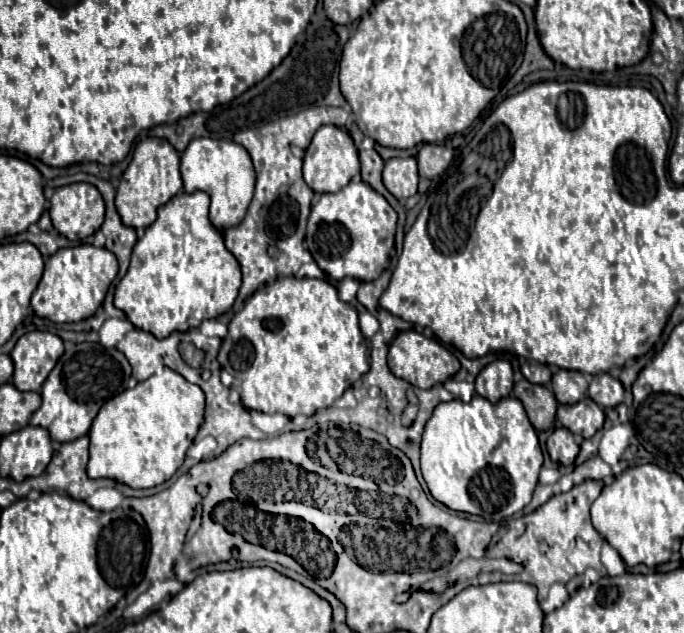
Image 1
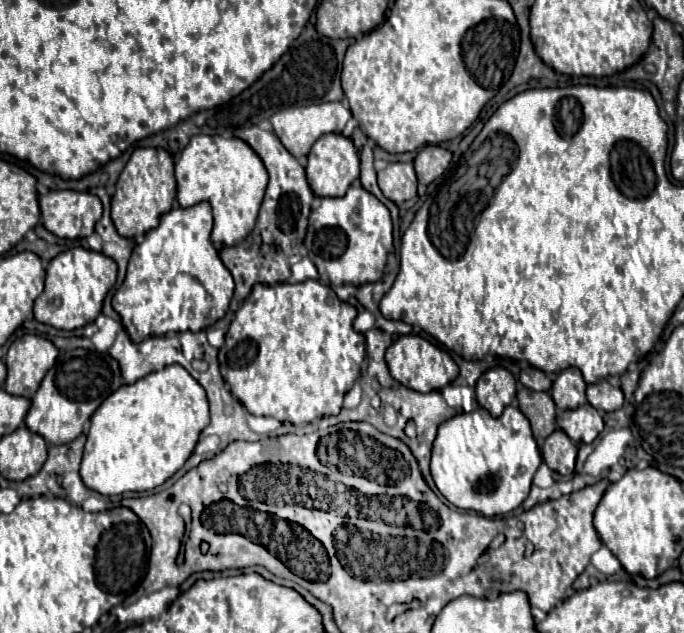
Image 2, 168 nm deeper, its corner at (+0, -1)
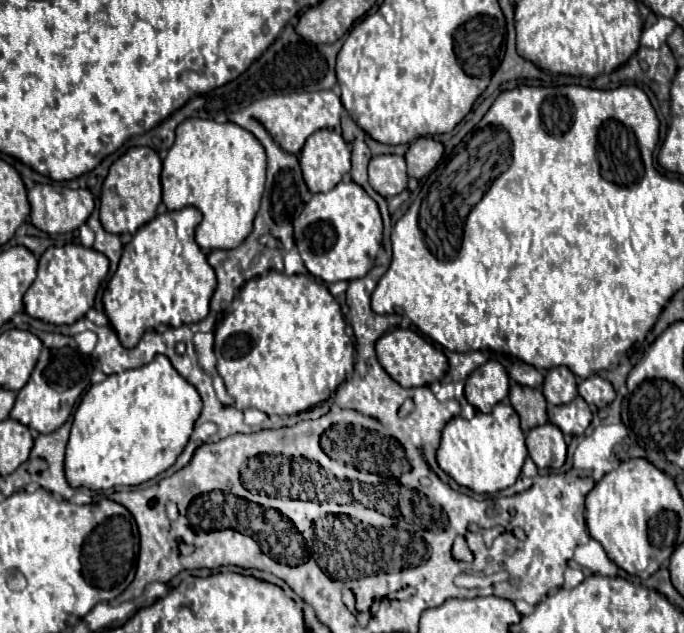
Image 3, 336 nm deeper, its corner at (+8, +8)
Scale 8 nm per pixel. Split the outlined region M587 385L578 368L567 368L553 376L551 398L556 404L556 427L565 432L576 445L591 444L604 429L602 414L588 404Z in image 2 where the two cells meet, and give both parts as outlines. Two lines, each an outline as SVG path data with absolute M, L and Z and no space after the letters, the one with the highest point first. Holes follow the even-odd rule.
M567 368L553 376L550 394L556 409L567 410L586 404L587 385L578 368Z
M588 403L573 409L556 409L556 427L576 445L594 442L604 429L603 419L602 414Z

